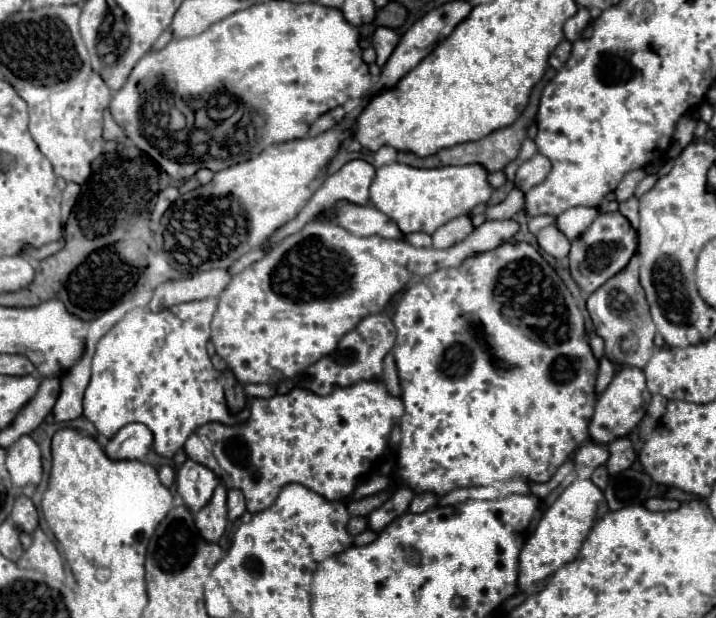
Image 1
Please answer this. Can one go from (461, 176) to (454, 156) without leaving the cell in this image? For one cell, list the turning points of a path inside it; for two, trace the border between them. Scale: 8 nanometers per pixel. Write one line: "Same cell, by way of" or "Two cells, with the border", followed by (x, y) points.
Two cells, with the border (399, 163), (419, 169), (477, 164), (481, 165), (488, 174)

